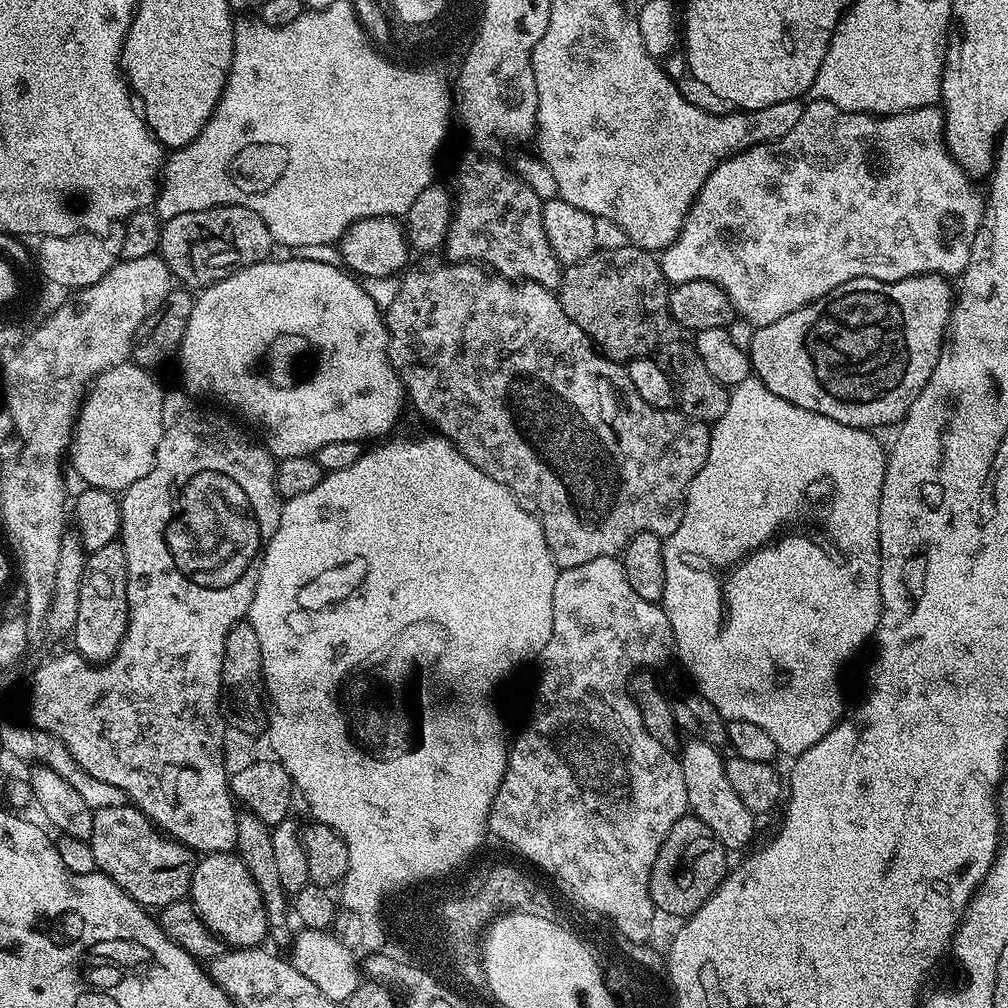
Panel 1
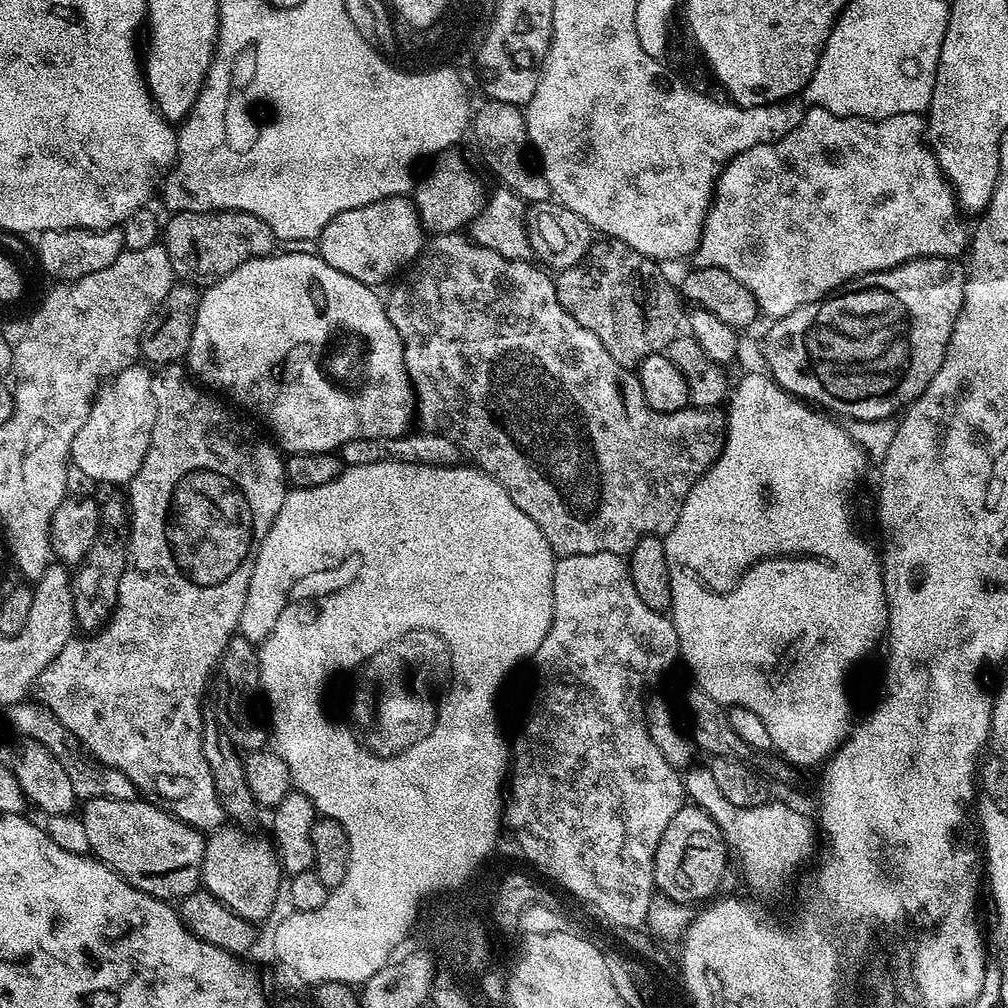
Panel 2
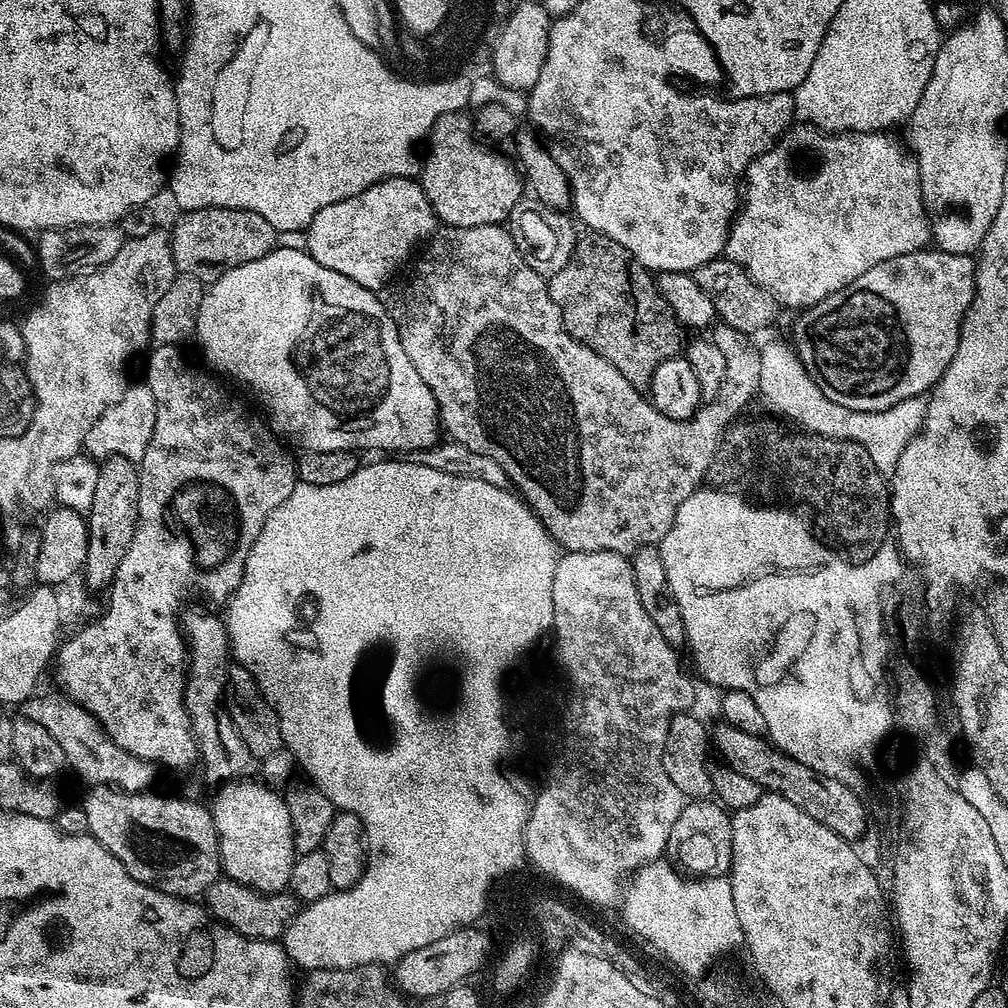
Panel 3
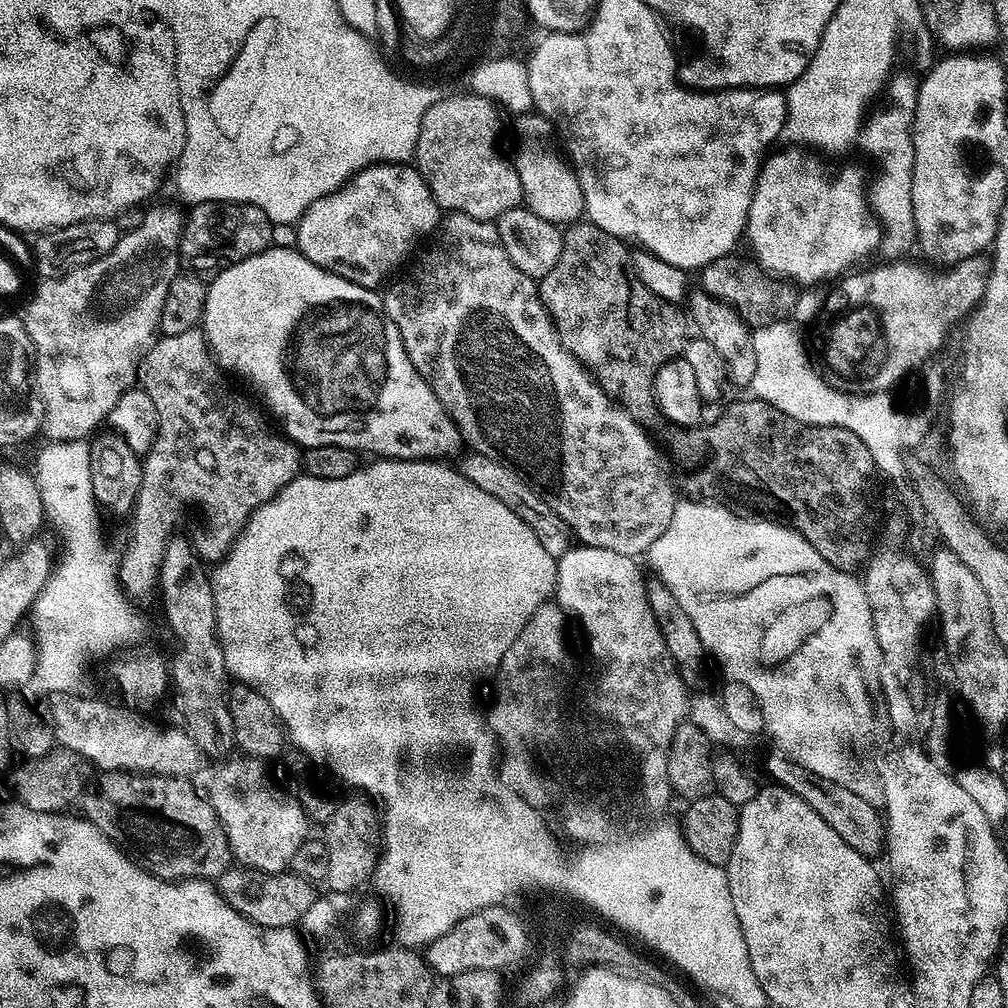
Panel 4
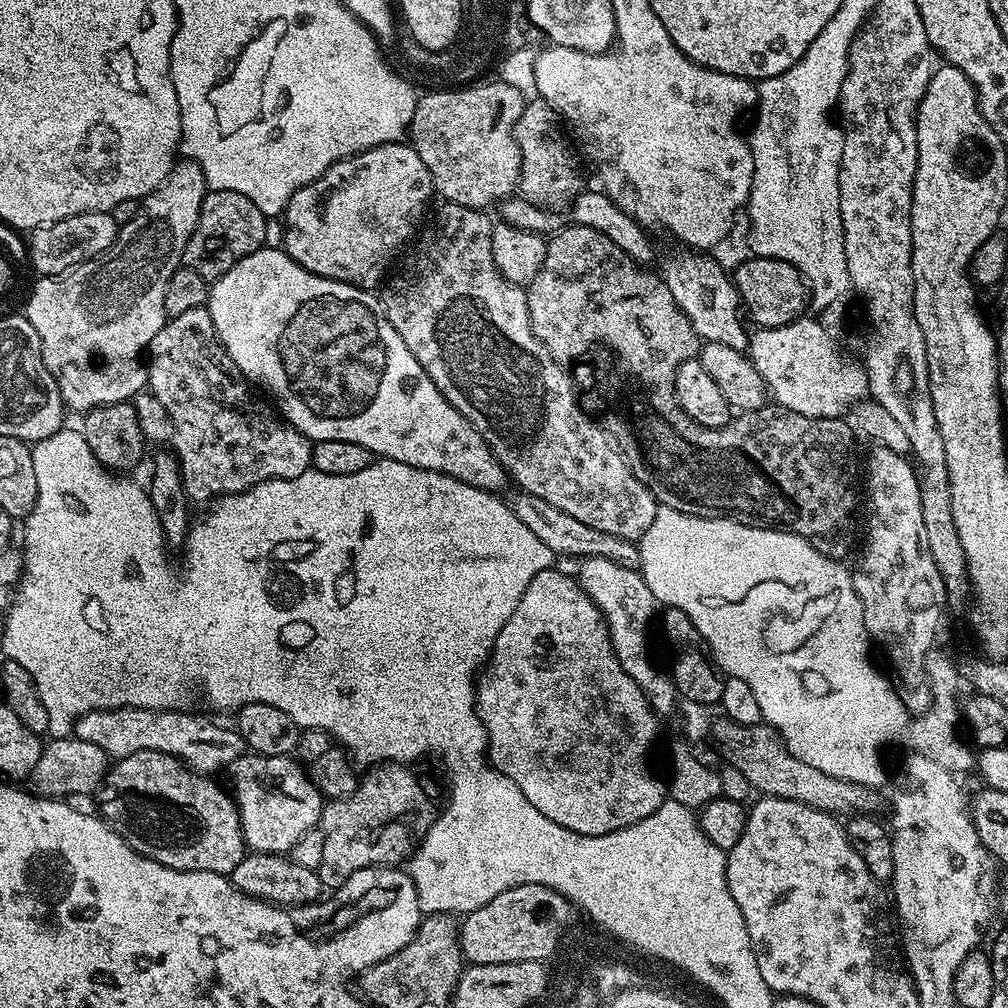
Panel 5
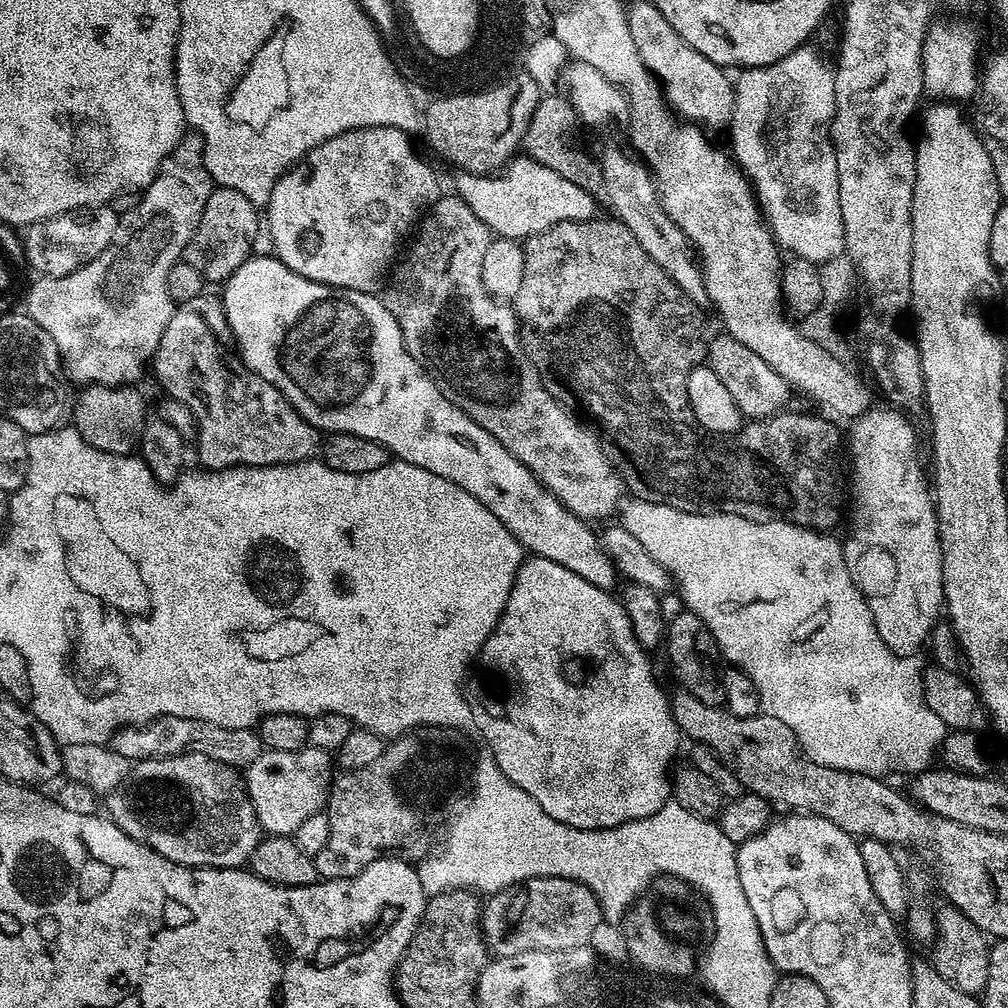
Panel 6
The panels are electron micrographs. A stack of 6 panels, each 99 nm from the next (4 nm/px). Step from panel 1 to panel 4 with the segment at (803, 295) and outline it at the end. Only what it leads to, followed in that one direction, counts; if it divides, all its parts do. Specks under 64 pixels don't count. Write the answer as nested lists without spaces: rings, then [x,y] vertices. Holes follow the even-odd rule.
[[[800,148],[789,149],[774,156],[769,155],[761,163],[760,173],[756,175],[754,198],[748,211],[746,240],[752,243],[751,255],[761,268],[779,277],[789,278],[797,285],[816,284],[838,272],[847,273],[856,266],[851,264],[858,263],[877,247],[881,231],[868,206],[865,177],[864,180],[860,177],[858,169],[844,168],[831,180],[824,173],[823,166],[815,160],[815,155]]]

